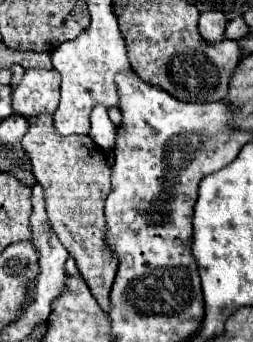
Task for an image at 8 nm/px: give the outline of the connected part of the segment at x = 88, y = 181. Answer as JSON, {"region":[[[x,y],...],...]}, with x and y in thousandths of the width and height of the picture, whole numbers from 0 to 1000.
{"region":[[[206,339],[119,345],[119,374],[95,398],[95,433],[126,468],[126,509],[166,538],[182,573],[182,620],[213,678],[253,725],[300,760],[316,807],[340,819],[364,865],[411,912],[435,906],[435,842],[466,789],[458,737],[435,731],[419,702],[411,585],[435,561],[435,474],[419,450],[364,415],[356,398],[285,392],[237,404],[206,374]]]}

